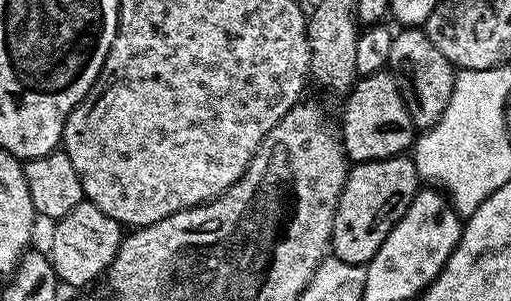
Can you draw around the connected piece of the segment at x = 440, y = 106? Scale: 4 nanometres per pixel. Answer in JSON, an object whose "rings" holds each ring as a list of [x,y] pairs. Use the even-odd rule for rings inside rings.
{"rings":[[[405,26],[400,31],[401,33],[397,32],[393,36],[387,68],[397,77],[397,84],[401,87],[403,102],[407,106],[407,114],[411,114],[414,129],[426,130],[435,127],[447,110],[457,72],[420,27]]]}

